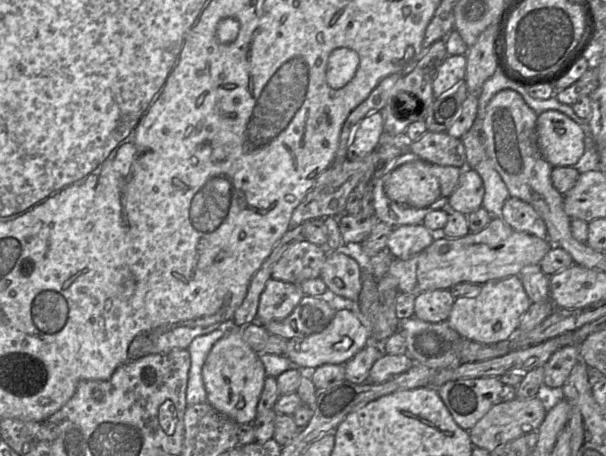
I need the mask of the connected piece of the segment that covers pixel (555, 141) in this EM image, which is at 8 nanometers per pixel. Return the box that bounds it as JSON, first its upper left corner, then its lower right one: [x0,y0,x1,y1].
[536,110,587,167]

